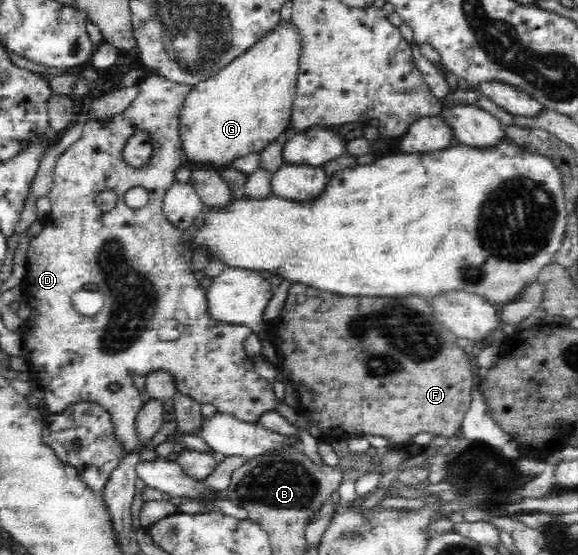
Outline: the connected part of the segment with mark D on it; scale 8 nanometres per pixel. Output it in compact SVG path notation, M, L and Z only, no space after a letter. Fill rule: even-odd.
M152 75L148 78L144 77L138 83L138 95L131 103L129 107L118 113L113 118L113 123L109 127L101 127L97 120L89 120L85 122L81 139L78 139L69 149L65 149L64 153L57 159L54 169L54 187L51 188L48 198L51 205L53 205L53 211L49 213L49 217L53 219L51 221L51 227L43 227L41 233L31 237L27 254L27 269L24 277L24 281L21 283L22 292L24 293L24 300L31 307L31 314L28 319L23 322L21 327L21 334L23 340L22 357L27 364L26 371L29 373L30 378L37 384L43 393L43 399L41 400L40 407L45 413L58 414L65 410L67 406L74 405L79 402L95 402L97 405L104 407L104 409L111 415L111 422L115 426L116 438L120 442L120 445L124 446L124 453L138 453L145 444L139 443L138 433L135 428L136 415L139 409L144 405L145 397L141 397L140 391L137 391L133 387L133 381L131 381L131 375L147 376L153 371L167 371L174 379L175 386L178 393L183 393L191 397L191 399L197 401L201 405L207 405L211 403L213 407L216 407L216 411L222 415L231 415L234 419L243 420L246 423L256 423L258 418L265 414L266 411L273 411L277 409L277 406L281 403L281 400L275 397L274 387L269 384L266 379L263 379L261 375L254 372L252 360L246 355L246 351L243 349L243 341L252 334L250 327L245 327L243 324L231 325L230 323L217 322L209 315L208 299L206 296L206 289L199 284L195 278L194 270L191 268L191 262L193 259L193 252L188 249L187 243L184 240L187 239L187 234L184 234L179 228L176 228L174 224L167 221L166 215L163 213L164 197L167 190L177 182L175 178L175 171L184 165L184 160L180 158L179 153L182 152L182 143L179 142L179 113L183 107L183 102L187 97L187 94L192 90L192 86L184 86L180 83L173 83L161 77L159 75ZM137 131L147 131L152 137L152 157L147 164L144 164L141 168L132 168L126 161L123 160L122 151L123 147L127 143L127 139ZM131 187L145 187L149 194L149 199L146 205L142 208L134 210L129 208L123 200L123 195L131 189ZM109 190L117 194L117 201L115 209L112 209L109 213L103 213L97 206L95 206L95 198L97 194L102 191ZM93 289L103 294L103 307L95 313L95 315L86 316L77 313L77 310L73 307L72 295L79 290ZM164 321L177 321L176 326L181 332L179 339L174 341L161 341L159 339L159 327Z

